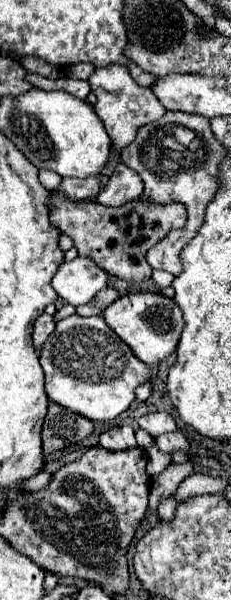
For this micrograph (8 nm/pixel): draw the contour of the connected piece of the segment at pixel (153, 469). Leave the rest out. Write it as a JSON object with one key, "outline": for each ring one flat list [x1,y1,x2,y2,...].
{"outline":[[156,445,148,451,148,457,150,457,150,463,148,463,148,475,150,477,156,477,156,475,160,475,172,461,170,461,170,457,168,455,164,455,164,453,160,453,158,449,156,449]]}

